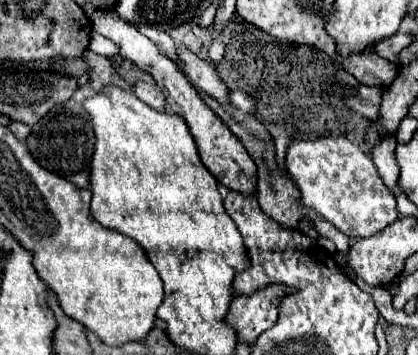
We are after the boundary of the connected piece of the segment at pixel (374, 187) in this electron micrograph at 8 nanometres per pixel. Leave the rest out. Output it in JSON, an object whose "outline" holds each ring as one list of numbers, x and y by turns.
{"outline":[[326,136,318,140,292,142,286,152,286,168,294,184,302,192,302,204,316,210,320,216,324,216,330,224,334,224,340,232,344,232,350,238,370,238,382,232,386,226,390,226,398,218,396,198,384,186,372,158,364,154,356,144,346,140,344,136]]}

